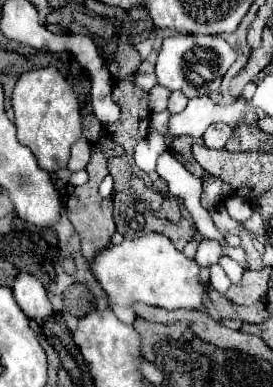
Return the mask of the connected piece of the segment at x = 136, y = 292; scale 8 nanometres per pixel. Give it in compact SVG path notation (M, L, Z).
M145 233L143 237L123 241L121 245L111 245L103 249L93 261L93 275L107 293L111 307L117 318L127 325L133 325L136 316L132 310L135 301L163 307L163 309L199 309L205 311L205 295L209 293L209 283L199 279L201 267L195 259L189 259L179 251L173 241L161 233Z

